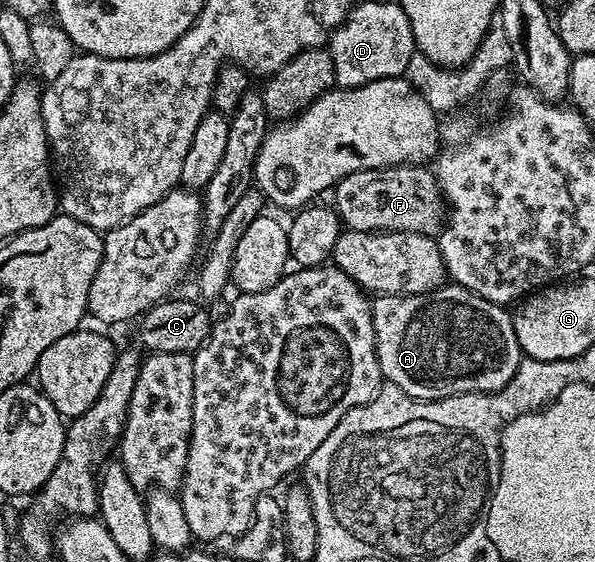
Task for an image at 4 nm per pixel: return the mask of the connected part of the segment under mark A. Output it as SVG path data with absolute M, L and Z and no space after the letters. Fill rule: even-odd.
M446 284L426 294L382 294L372 299L375 348L382 379L402 390L407 398L435 402L456 394L493 394L515 376L523 353L510 311L483 300L456 284Z

